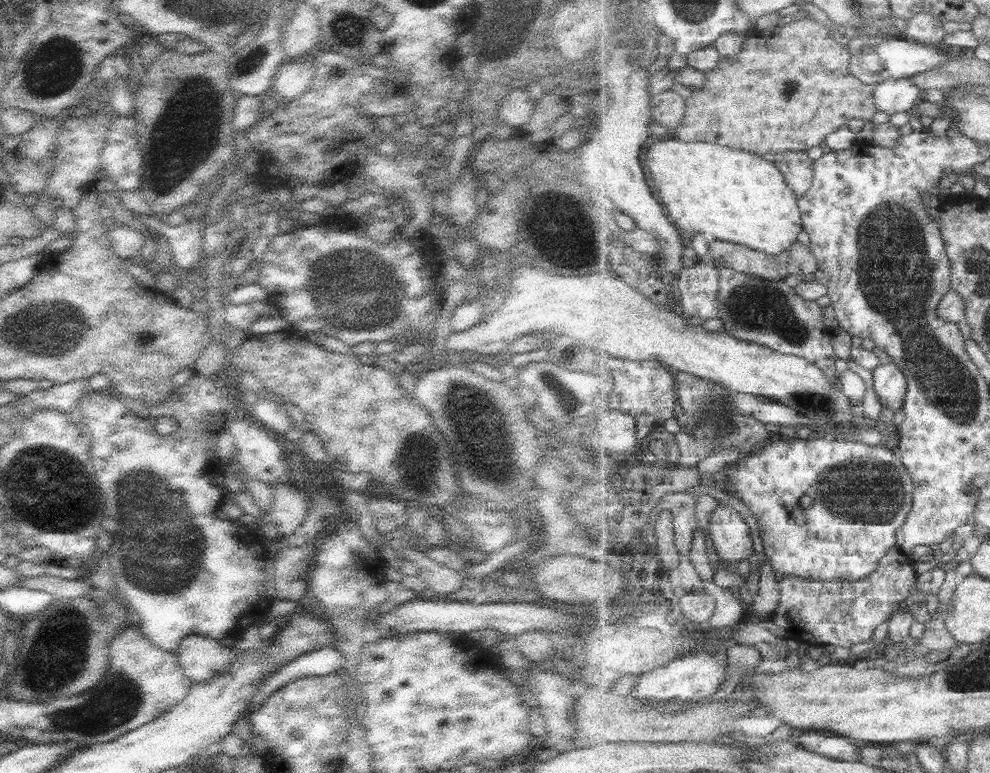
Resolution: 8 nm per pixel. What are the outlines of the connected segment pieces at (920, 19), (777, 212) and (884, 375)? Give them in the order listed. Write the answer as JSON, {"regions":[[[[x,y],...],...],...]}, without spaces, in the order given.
{"regions":[[[[921,12],[909,22],[904,36],[908,40],[926,45],[939,45],[947,35],[943,22],[930,12]]],[[[678,138],[657,142],[650,148],[648,164],[659,196],[670,218],[682,230],[701,233],[708,240],[743,244],[754,250],[779,256],[798,243],[804,232],[801,199],[788,184],[786,175],[775,162],[756,156],[747,150],[734,150],[712,142],[688,144]]],[[[896,362],[883,363],[874,372],[875,389],[886,408],[898,412],[904,409],[910,384],[907,373]]]]}

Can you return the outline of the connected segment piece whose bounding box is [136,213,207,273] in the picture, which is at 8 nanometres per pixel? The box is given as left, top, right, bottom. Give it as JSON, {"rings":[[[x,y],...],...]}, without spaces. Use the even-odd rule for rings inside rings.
{"rings":[[[138,213],[136,218],[142,224],[167,238],[173,252],[173,262],[176,262],[178,270],[180,268],[180,273],[186,272],[201,260],[205,228],[207,227],[204,215],[197,216],[195,219],[183,222],[178,226],[157,220],[155,216]]]}

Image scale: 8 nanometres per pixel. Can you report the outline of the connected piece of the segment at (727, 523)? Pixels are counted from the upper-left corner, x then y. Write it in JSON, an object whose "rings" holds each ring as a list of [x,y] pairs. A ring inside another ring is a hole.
{"rings":[[[720,501],[712,513],[710,532],[716,552],[728,564],[740,567],[743,560],[755,562],[752,526],[726,503]]]}

